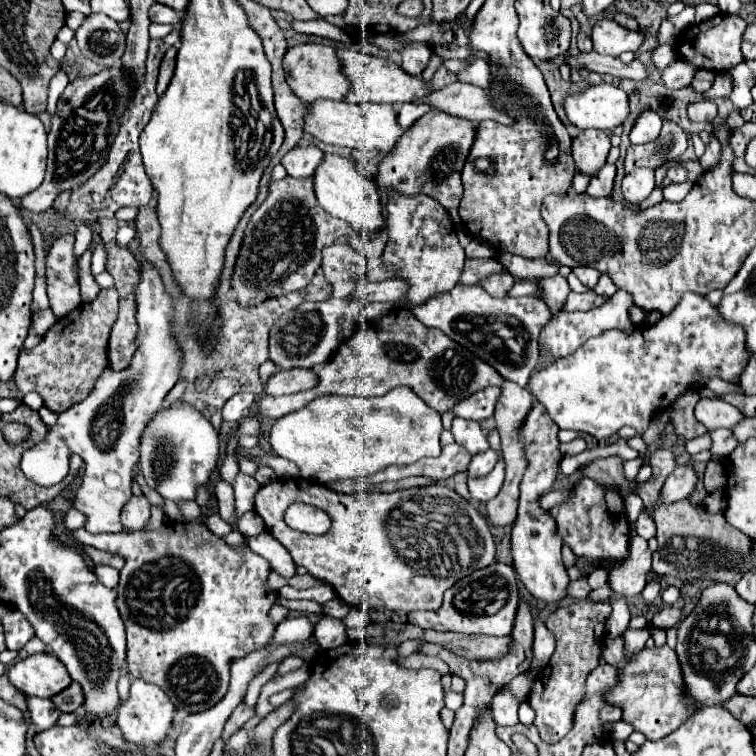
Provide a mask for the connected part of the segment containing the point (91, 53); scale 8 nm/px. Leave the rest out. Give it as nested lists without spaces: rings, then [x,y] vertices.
[[[91,12],[77,28],[75,40],[89,60],[101,66],[117,66],[125,52],[125,34],[119,24],[103,12]]]

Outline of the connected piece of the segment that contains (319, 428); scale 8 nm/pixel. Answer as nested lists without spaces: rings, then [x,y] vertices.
[[[397,386],[381,398],[321,396],[303,410],[279,418],[269,442],[273,450],[297,464],[301,478],[327,484],[343,478],[365,478],[391,464],[413,464],[421,458],[439,456],[441,416],[427,406],[411,388]]]

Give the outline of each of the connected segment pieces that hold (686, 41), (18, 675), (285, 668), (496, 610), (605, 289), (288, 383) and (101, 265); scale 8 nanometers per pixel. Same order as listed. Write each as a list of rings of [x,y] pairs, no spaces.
[[[719,12],[711,20],[701,22],[701,24],[693,24],[691,28],[687,28],[681,34],[679,44],[677,44],[679,56],[685,62],[689,62],[689,64],[693,64],[697,68],[707,68],[707,70],[715,70],[715,72],[731,70],[733,66],[737,66],[743,60],[743,54],[741,54],[739,44],[741,44],[741,38],[743,38],[745,28],[747,28],[747,22],[743,18],[733,16],[733,14]]]
[[[51,654],[29,656],[9,670],[11,684],[25,696],[51,698],[71,684],[71,676],[61,660]]]
[[[289,656],[289,658],[285,658],[285,660],[279,664],[279,676],[285,676],[287,672],[297,670],[297,668],[301,668],[301,666],[303,666],[303,658],[299,658],[299,656]]]
[[[493,562],[483,570],[459,580],[445,592],[443,606],[437,612],[411,612],[407,620],[425,630],[451,630],[461,634],[487,634],[487,636],[509,636],[515,624],[519,606],[517,574],[511,566]]]
[[[601,276],[601,278],[599,278],[599,284],[595,286],[595,292],[597,292],[597,294],[605,294],[605,296],[613,296],[615,290],[617,290],[617,288],[615,288],[615,284],[611,282],[609,276]]]
[[[291,368],[291,370],[279,370],[269,378],[265,384],[265,392],[269,396],[283,396],[283,394],[295,394],[317,386],[317,376],[311,370],[303,368]]]
[[[97,244],[91,258],[91,274],[97,276],[101,272],[105,272],[105,254],[103,254],[103,244]]]

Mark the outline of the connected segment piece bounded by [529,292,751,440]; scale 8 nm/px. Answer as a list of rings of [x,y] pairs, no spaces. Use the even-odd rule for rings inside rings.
[[[685,292],[679,304],[655,324],[639,324],[629,332],[607,330],[597,338],[587,340],[571,356],[555,360],[551,368],[535,372],[529,380],[529,390],[547,408],[549,416],[561,430],[575,430],[595,436],[597,440],[617,434],[623,426],[633,426],[637,432],[647,430],[651,418],[675,404],[681,394],[697,390],[709,378],[719,376],[725,382],[739,382],[751,354],[745,346],[745,330],[719,316],[715,304],[703,294]]]

